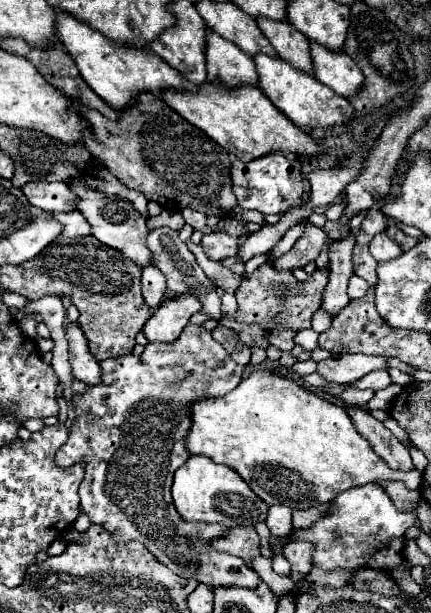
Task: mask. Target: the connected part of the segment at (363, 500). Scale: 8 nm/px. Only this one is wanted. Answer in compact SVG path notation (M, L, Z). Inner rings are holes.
M367 483L357 489L341 493L333 501L333 511L329 517L319 519L309 529L299 529L299 539L315 543L313 563L321 569L395 569L403 559L405 531L415 525L415 515L409 511L397 511L391 497L377 483ZM335 535L341 535L335 539Z

